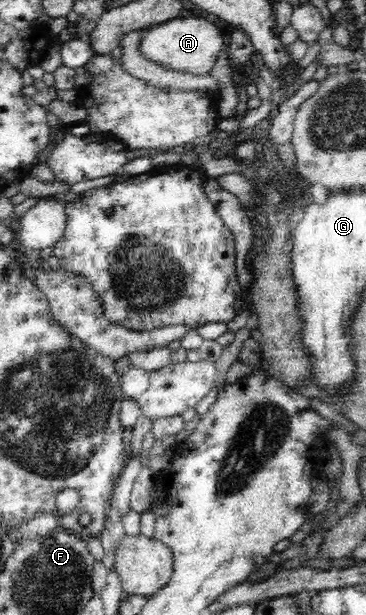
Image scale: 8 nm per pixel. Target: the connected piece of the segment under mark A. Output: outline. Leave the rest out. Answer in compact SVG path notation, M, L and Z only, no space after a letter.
M175 17L166 20L163 25L153 26L153 29L145 31L141 42L141 55L155 61L156 64L182 71L193 75L207 75L210 73L221 50L226 47L223 42L221 29L217 27L211 17Z

